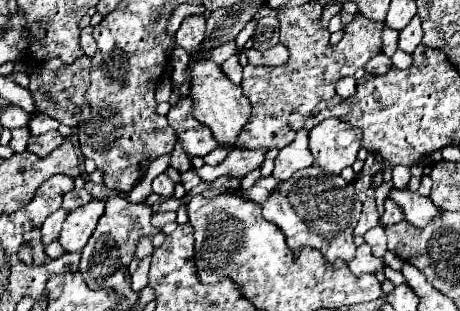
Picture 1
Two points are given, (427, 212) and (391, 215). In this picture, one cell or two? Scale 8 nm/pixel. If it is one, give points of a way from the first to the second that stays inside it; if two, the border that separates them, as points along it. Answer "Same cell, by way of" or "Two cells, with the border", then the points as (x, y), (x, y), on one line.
Two cells, with the border (389, 197), (392, 200), (394, 200), (396, 204), (398, 204), (398, 206), (401, 208), (401, 211), (404, 211), (405, 219)

